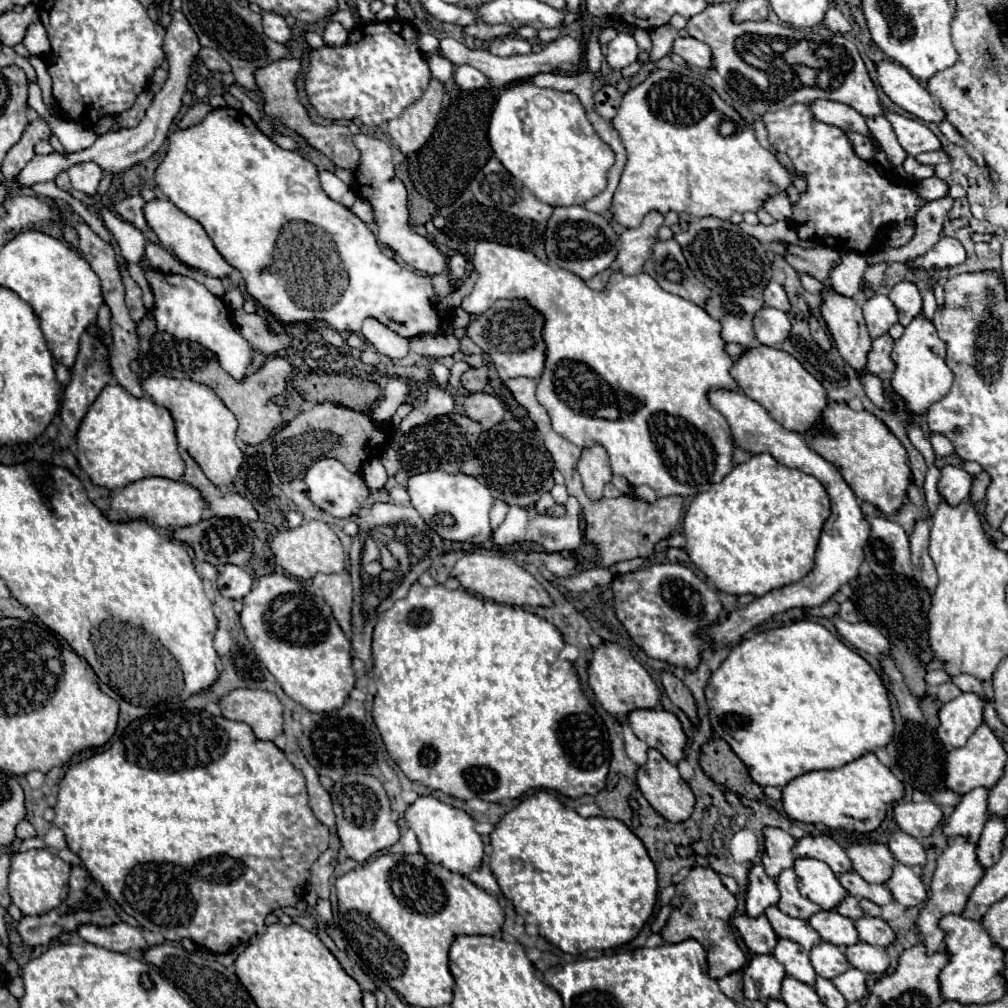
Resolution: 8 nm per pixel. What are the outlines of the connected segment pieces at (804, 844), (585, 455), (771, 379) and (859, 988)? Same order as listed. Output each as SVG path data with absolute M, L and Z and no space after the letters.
M822 835L802 837L794 847L794 855L824 861L830 865L830 869L836 875L848 873L848 869L852 869L852 863L850 863L846 851L836 841L832 841L830 837L822 837Z
M590 445L582 449L582 457L578 461L578 473L584 481L584 489L590 499L600 499L604 485L612 479L608 455L602 445Z
M766 345L754 347L736 361L730 375L736 379L742 393L760 403L784 429L806 435L808 429L822 427L822 411L828 405L828 395L820 381L816 381L790 353Z
M848 969L846 973L838 975L834 981L836 989L844 995L844 999L848 1003L854 1003L854 1001L862 1001L866 997L866 975L858 969Z

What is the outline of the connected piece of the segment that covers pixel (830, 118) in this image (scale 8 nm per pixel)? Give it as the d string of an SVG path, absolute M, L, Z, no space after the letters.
M814 101L810 105L812 113L816 119L820 119L822 123L828 123L828 125L836 125L844 131L856 131L856 133L862 133L862 135L868 135L868 125L866 125L866 119L856 113L856 109L852 109L850 105L844 105L844 103L836 103L836 101Z

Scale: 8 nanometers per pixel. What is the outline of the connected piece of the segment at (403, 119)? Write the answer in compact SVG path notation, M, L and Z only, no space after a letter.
M432 77L424 95L414 101L400 117L388 121L388 135L398 151L404 155L414 153L430 139L442 109L442 95L444 85Z

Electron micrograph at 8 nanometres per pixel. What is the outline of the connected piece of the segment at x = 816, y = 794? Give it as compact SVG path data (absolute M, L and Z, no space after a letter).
M866 753L844 767L810 771L782 789L782 803L790 819L800 823L822 823L828 829L848 833L872 833L880 827L890 805L904 797L904 785L884 767L874 753Z

